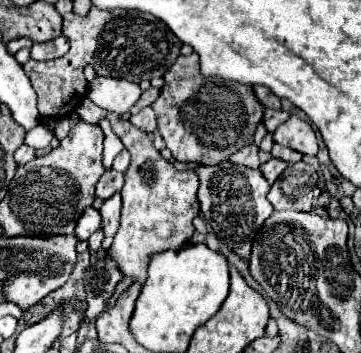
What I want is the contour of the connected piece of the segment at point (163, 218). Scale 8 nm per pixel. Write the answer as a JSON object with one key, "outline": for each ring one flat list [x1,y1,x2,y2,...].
{"outline":[[84,98,82,104,78,104,76,114,90,124,100,124,102,118,108,118,114,134,122,138,126,150,132,154,130,168,126,170,126,182,120,192,122,194,120,228,114,236,114,242,108,254,118,264,118,270,122,272,122,276,130,276,134,278,134,282,144,284,148,254,158,250,168,250,168,248,178,250,184,244,188,244,192,234,196,232,192,220,200,214,198,176,194,176,194,170,178,172,172,162,160,156,160,152,152,144,152,138,144,130,136,128,124,116,118,116,114,112,110,114,98,108,90,98]]}

